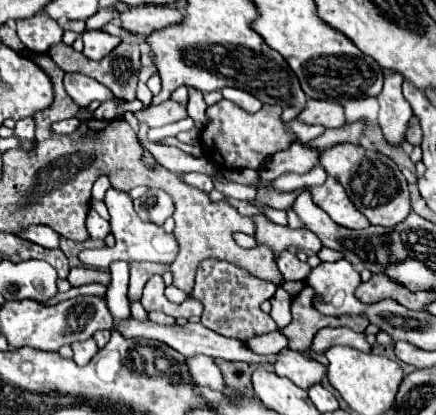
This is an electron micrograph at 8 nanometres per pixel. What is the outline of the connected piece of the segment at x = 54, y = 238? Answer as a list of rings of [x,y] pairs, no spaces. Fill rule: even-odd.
[[[33,225],[25,231],[21,231],[19,237],[27,239],[31,243],[37,243],[41,247],[47,247],[47,249],[59,249],[59,241],[61,241],[61,235],[57,235],[57,231],[53,231],[51,227],[45,227],[45,225]]]

